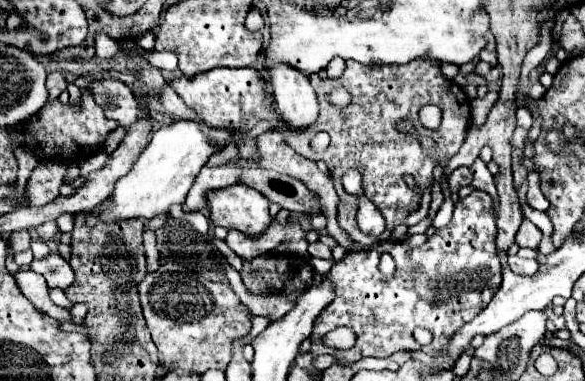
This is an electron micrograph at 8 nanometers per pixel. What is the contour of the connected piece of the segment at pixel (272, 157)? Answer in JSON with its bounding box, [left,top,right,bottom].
[239,132,355,246]

